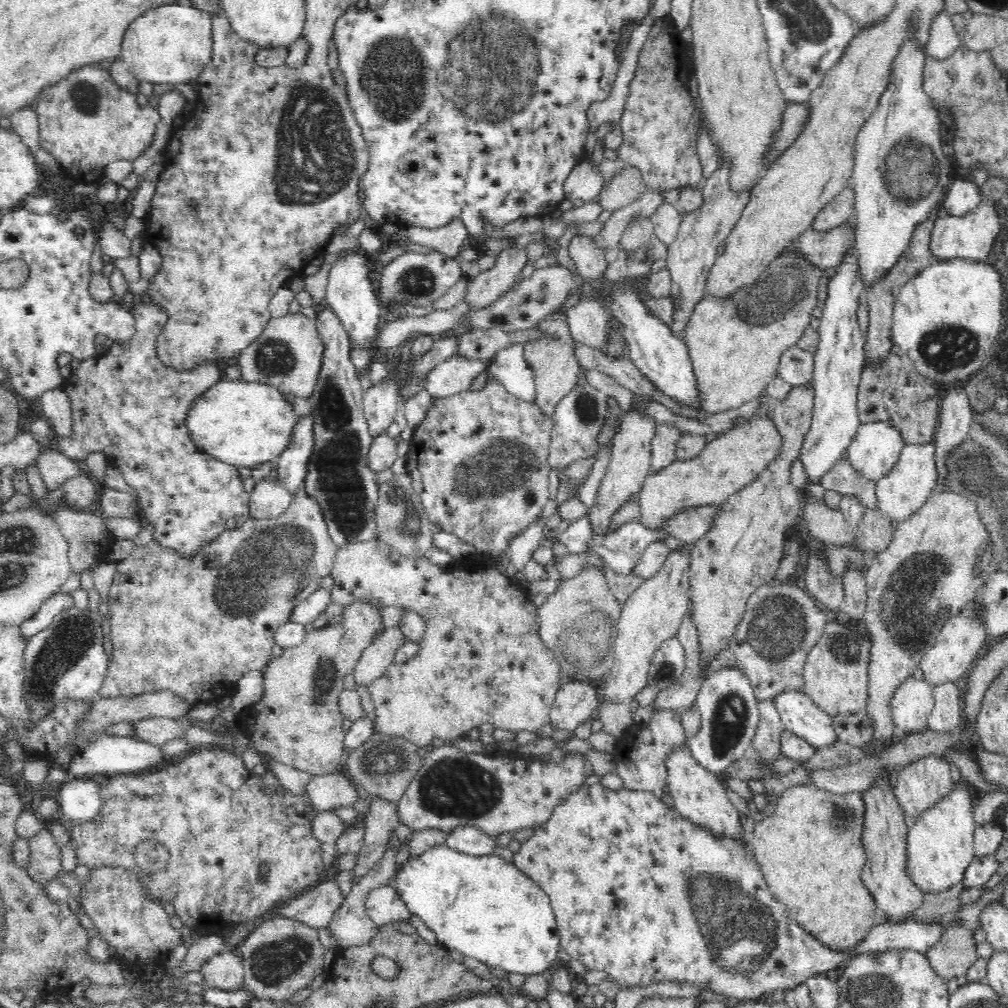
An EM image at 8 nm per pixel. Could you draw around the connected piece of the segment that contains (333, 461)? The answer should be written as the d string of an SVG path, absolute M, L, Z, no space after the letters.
M326 302L316 308L315 325L326 352L318 382L308 396L313 408L314 450L303 493L309 493L321 503L335 545L354 545L376 538L371 514L378 498L378 483L376 474L367 468L366 457L373 436L363 409L363 390L356 364L352 362L346 327Z

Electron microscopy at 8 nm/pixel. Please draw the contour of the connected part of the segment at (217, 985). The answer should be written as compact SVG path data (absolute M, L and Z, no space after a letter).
M231 948L204 960L199 972L209 989L234 990L245 983L243 959Z

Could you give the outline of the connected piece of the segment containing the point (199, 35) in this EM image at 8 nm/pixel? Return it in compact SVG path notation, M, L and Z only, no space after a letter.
M173 3L150 10L128 26L123 38L123 54L120 59L139 80L152 84L191 84L213 54L213 16L190 3Z

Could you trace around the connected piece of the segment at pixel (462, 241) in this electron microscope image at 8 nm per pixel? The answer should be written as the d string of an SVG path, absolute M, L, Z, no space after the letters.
M460 221L436 229L414 225L402 226L399 233L408 241L442 251L455 259L470 237L470 231Z

